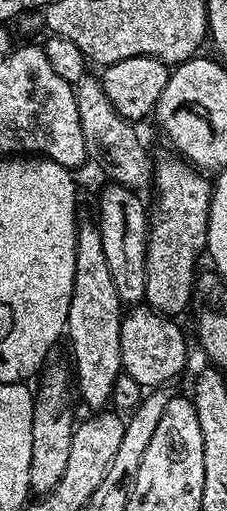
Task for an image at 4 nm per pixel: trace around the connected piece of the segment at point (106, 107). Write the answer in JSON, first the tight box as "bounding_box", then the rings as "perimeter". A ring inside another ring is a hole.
{"bounding_box":[74,74,153,190],"perimeter":[[[88,74],[80,84],[74,85],[75,96],[79,100],[79,121],[81,134],[85,134],[87,155],[92,161],[99,160],[108,181],[132,190],[150,189],[153,184],[153,160],[147,157],[147,148],[141,137],[135,133],[136,125],[127,120],[117,110],[109,98],[105,98],[102,79]]]}

